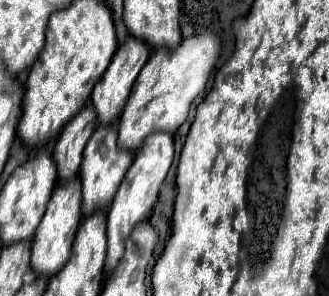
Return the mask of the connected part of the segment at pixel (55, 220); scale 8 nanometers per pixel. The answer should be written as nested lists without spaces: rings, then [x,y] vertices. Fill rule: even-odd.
[[[73,179],[69,183],[59,183],[51,195],[49,207],[35,231],[31,245],[31,269],[41,277],[53,277],[61,271],[71,255],[71,245],[81,223],[81,181]]]

